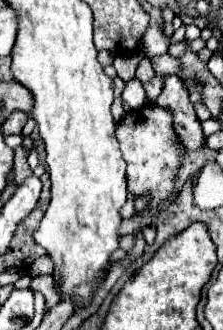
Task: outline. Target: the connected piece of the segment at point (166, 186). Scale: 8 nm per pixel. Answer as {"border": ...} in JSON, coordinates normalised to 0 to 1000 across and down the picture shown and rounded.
{"border":[[[659,315],[623,333],[587,333],[525,382],[525,424],[570,491],[570,564],[605,594],[668,588],[677,612],[659,636],[695,636],[722,606],[767,594],[794,509],[812,497],[812,455],[794,448],[794,406],[776,406],[776,358],[758,333]]]}

